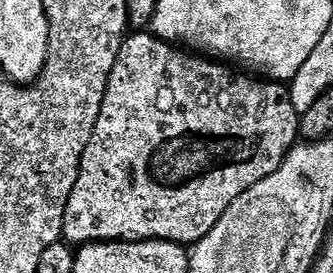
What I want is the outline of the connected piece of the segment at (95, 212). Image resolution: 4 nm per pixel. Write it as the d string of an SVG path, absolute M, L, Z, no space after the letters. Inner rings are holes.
M140 33L129 34L125 38L124 44L120 46L120 52L114 61L114 69L108 78L108 88L104 94L102 109L98 113L94 133L82 153L80 172L65 209L63 238L69 244L83 245L97 241L134 243L143 239L160 239L179 245L185 245L185 243L195 245L206 237L206 233L210 233L210 229L214 229L214 225L218 225L222 213L226 213L226 209L230 209L230 205L238 197L242 197L242 193L246 193L251 187L258 185L258 181L262 181L270 173L274 173L278 169L278 165L282 165L283 159L280 158L280 155L283 155L284 158L288 155L284 151L284 147L292 150L288 143L295 147L298 142L292 138L292 131L270 131L270 113L266 113L266 111L276 109L278 105L282 105L282 107L290 106L290 109L294 109L289 88L283 82L261 81L256 77L248 77L252 79L235 79L232 76L233 68L223 62L213 61L208 57L197 57L192 53L185 53L173 44L166 43L163 39L157 39L151 33L145 35L142 37ZM248 103L256 103L256 105L252 105L252 107L256 107L252 111L256 111L256 129L260 129L260 131L236 131L236 119L246 119Z

